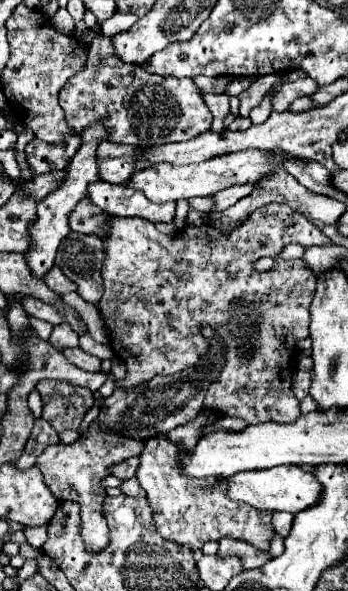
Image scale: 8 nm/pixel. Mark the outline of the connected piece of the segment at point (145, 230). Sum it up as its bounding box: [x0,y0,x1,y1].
[97,203,331,423]

